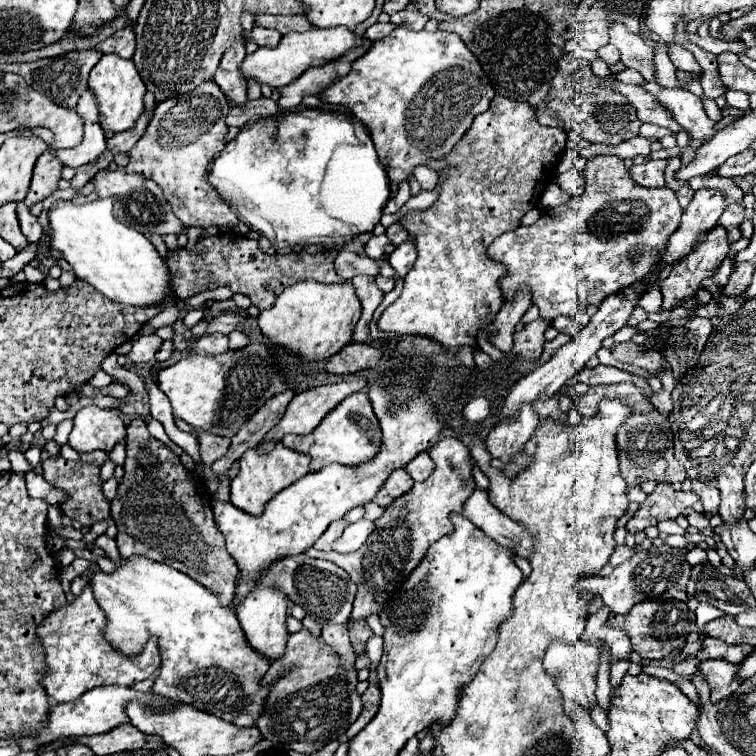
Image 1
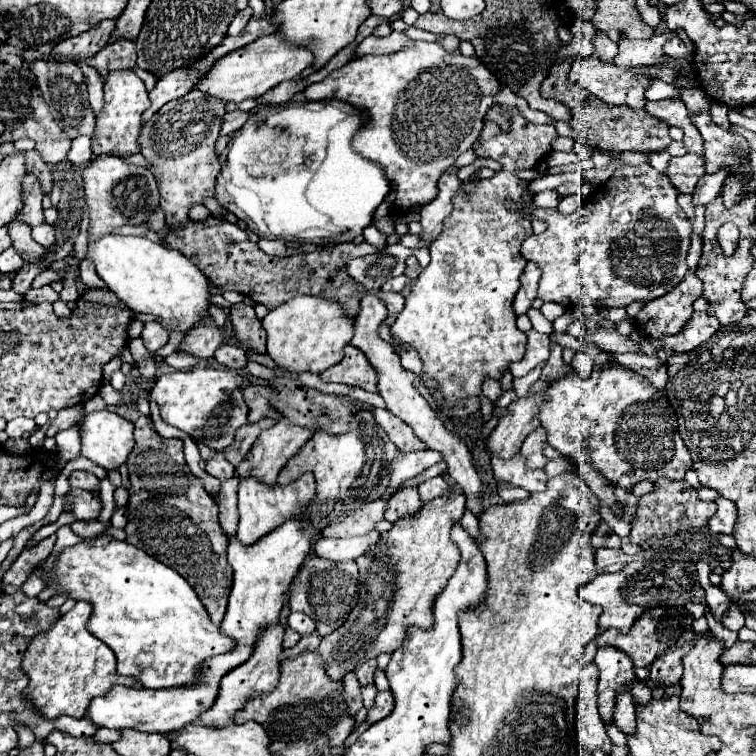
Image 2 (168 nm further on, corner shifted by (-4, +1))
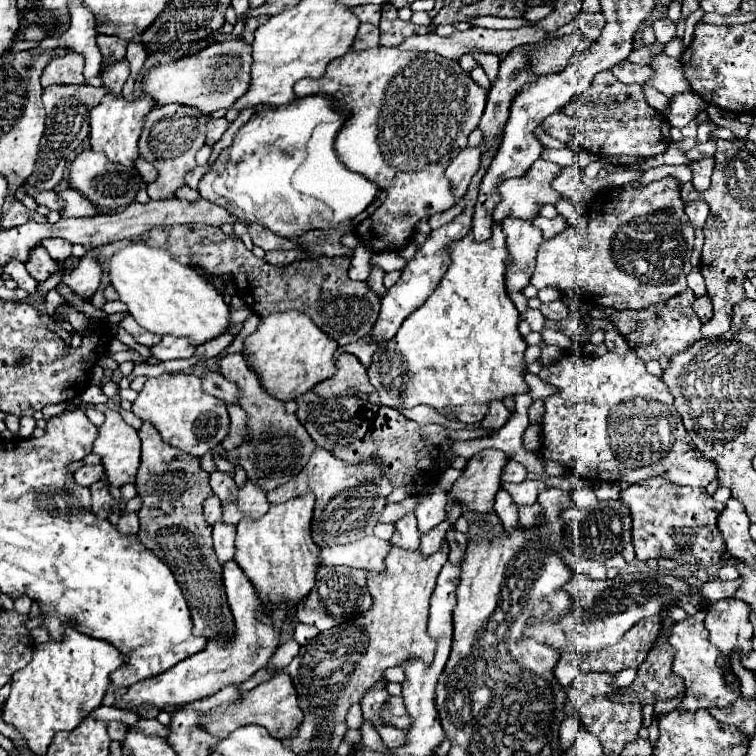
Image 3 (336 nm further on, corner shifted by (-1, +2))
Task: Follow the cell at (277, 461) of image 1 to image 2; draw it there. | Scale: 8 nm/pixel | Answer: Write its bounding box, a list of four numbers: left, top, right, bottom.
[237,473,315,545]

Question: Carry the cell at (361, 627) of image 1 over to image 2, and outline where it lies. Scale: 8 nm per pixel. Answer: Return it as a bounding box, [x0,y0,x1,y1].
[355,659,377,687]

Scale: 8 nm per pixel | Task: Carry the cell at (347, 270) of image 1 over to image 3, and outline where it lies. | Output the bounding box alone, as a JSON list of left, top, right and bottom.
[348,246,372,280]

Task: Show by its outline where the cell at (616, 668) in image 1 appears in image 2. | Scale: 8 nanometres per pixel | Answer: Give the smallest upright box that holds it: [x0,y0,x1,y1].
[615,693,637,735]

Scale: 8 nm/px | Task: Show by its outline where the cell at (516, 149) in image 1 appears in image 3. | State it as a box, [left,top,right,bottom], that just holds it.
[368,224,528,426]

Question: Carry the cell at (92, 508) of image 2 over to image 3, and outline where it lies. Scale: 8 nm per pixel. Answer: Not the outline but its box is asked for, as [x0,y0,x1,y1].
[90,482,112,518]

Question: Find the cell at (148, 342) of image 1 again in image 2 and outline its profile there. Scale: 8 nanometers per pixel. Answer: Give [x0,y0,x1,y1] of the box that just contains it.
[141,323,169,353]

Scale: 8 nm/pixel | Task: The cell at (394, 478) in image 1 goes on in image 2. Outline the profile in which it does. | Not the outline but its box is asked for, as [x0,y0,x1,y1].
[385,489,421,523]

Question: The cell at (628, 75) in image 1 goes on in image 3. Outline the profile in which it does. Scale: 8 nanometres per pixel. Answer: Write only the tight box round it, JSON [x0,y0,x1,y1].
[668,92,706,128]

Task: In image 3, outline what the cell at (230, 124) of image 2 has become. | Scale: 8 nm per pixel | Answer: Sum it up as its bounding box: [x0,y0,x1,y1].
[206,118,230,144]

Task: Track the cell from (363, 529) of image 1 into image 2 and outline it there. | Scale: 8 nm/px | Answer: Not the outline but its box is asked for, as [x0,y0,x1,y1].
[313,531,379,561]

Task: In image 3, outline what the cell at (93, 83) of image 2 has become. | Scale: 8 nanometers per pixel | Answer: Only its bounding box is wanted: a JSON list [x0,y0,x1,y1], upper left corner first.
[40,6,102,80]

